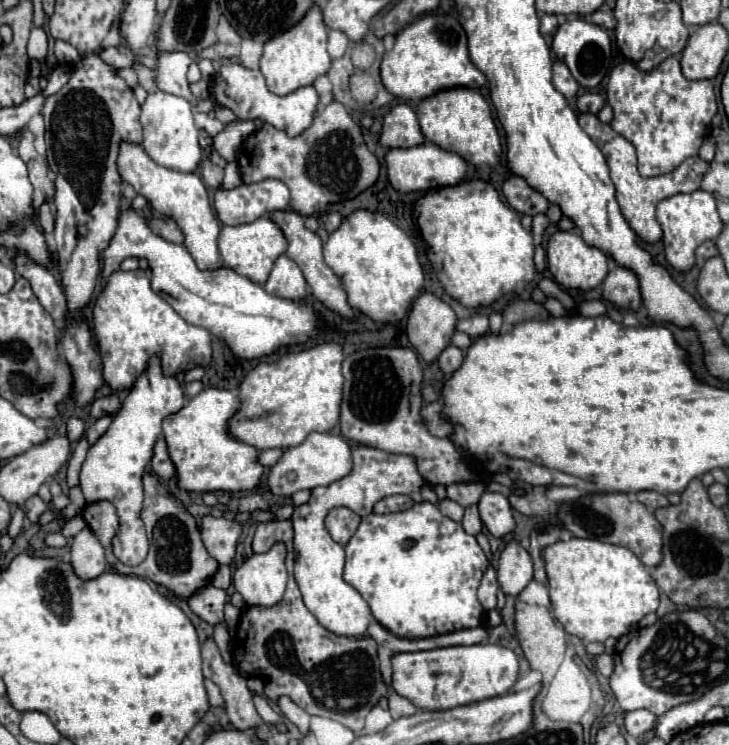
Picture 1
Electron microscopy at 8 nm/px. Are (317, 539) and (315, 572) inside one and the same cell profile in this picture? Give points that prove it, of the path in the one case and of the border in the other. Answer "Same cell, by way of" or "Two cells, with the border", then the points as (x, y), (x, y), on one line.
Same cell, by way of (319, 556)

